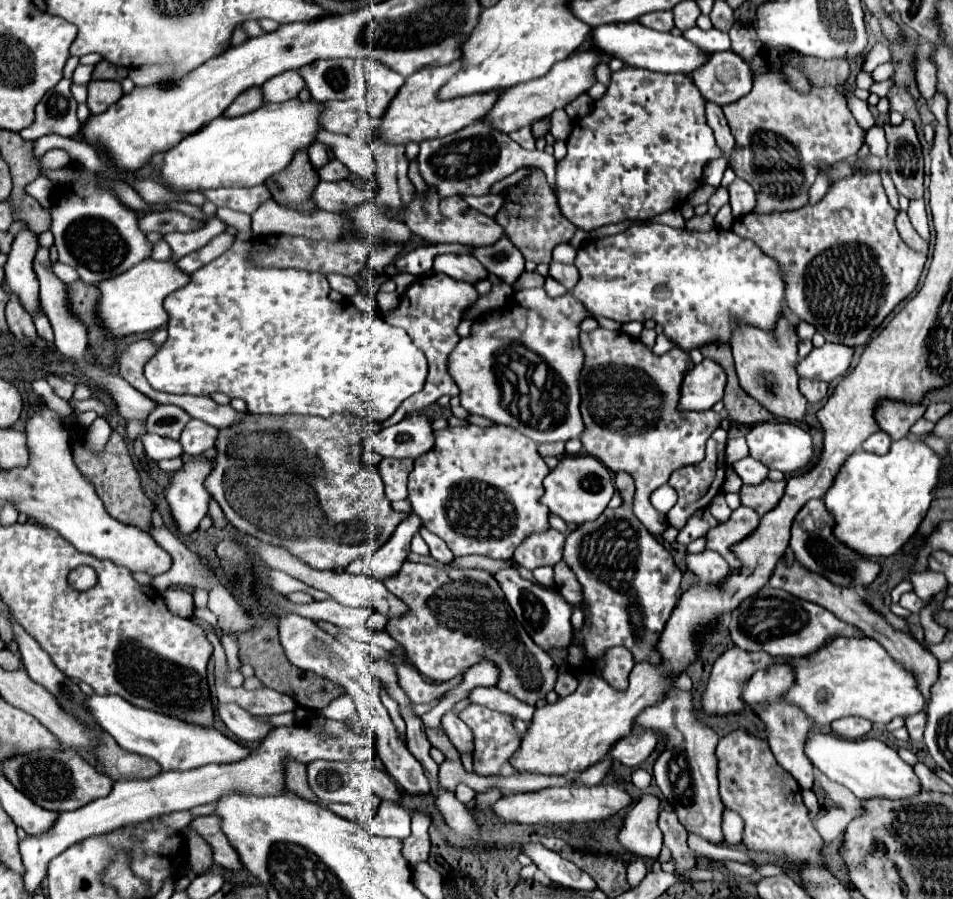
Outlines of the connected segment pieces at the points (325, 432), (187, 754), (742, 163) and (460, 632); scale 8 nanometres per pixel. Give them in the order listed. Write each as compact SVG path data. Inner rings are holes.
M249 416L245 422L219 432L217 460L213 474L205 480L207 490L223 508L227 520L243 534L255 536L275 546L285 546L295 558L315 570L337 570L349 566L353 560L363 558L381 548L393 534L397 518L405 518L391 508L383 492L381 476L375 468L363 464L361 440L375 434L381 426L365 418L353 416ZM265 436L287 440L285 452L265 444Z
M91 694L85 698L85 706L93 714L97 724L103 730L107 730L123 750L153 758L155 762L161 764L163 770L189 770L189 768L199 768L199 766L211 764L211 762L217 762L217 764L237 762L241 758L247 758L251 752L251 750L239 746L237 742L229 740L215 728L205 730L201 726L185 724L185 722L181 722L177 718L169 718L165 714L137 708L137 706L129 704L127 700L123 700L121 696Z
M781 72L757 74L753 78L751 92L745 98L733 102L733 106L725 106L723 112L735 138L735 148L727 158L727 166L741 180L749 182L755 188L755 214L789 212L803 208L809 200L809 188L813 186L817 174L825 166L833 166L839 160L857 156L857 150L865 142L865 130L859 128L847 108L845 98L835 88L813 88L809 92L799 92L787 82L787 76Z
M405 562L391 578L385 578L385 588L407 604L407 614L389 618L385 630L407 652L407 660L431 680L451 680L479 662L493 662L499 668L497 688L513 694L521 702L535 706L557 680L557 666L517 622L505 594L493 574L485 570L469 570L467 578L439 566ZM539 674L543 684L539 690L527 690L527 676Z

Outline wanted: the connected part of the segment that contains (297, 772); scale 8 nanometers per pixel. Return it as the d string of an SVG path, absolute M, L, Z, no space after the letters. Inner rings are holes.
M287 762L287 790L293 792L295 796L309 800L309 802L319 802L313 790L309 788L307 782L307 768L297 764L297 762Z

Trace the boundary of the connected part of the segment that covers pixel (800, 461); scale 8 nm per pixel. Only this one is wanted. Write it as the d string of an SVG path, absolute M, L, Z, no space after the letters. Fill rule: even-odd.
M769 420L769 422L755 424L751 428L751 432L745 436L745 440L747 440L747 446L749 446L751 458L759 460L769 470L783 472L785 476L791 476L791 474L797 474L797 472L811 468L813 458L815 458L815 446L813 446L809 432L805 432L803 428L799 428L797 424L791 424L791 422Z

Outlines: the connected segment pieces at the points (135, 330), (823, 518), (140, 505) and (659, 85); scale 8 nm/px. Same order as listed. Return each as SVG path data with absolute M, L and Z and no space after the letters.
M147 258L119 278L111 278L109 282L97 284L97 288L101 290L101 302L97 306L101 324L109 328L111 336L129 336L159 330L169 322L169 314L163 308L163 300L169 296L169 292L183 288L187 282L189 274L179 270L175 262L159 262Z
M813 500L807 502L791 528L791 544L789 548L795 554L795 560L805 566L809 572L819 574L823 578L827 578L829 582L837 584L837 586L845 586L845 588L865 588L869 586L881 572L881 566L877 562L873 562L871 558L867 558L865 554L857 554L855 550L851 550L849 546L845 546L835 534L833 534L833 516L831 512L825 508L823 500Z
M113 432L109 442L105 444L105 448L101 452L91 452L85 446L87 446L85 438L79 434L77 436L77 448L73 448L73 460L75 460L77 468L89 478L89 482L93 482L99 498L105 504L105 510L115 520L119 520L123 524L133 524L133 526L139 526L141 530L147 530L149 524L151 524L153 504L141 490L139 474L137 474L137 468L135 468L133 460L131 460L125 436L119 434L119 432Z
M631 66L613 72L605 96L595 102L595 108L585 118L573 124L567 156L557 164L557 202L561 214L577 228L591 232L623 220L647 220L681 206L701 182L699 168L705 168L709 160L725 156L705 122L703 104L705 98L701 98L701 92L685 74L657 74Z

